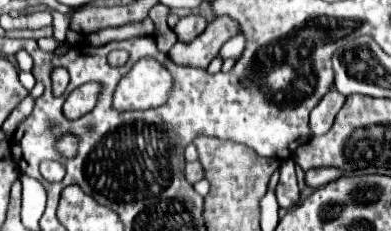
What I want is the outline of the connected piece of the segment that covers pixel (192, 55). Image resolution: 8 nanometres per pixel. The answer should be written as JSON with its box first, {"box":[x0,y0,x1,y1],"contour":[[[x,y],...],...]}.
{"box":[169,17,237,69],"contour":[[[217,17],[205,27],[205,31],[191,43],[175,43],[169,51],[169,57],[177,65],[201,67],[205,69],[219,53],[221,45],[237,35],[237,23],[229,17]]]}

